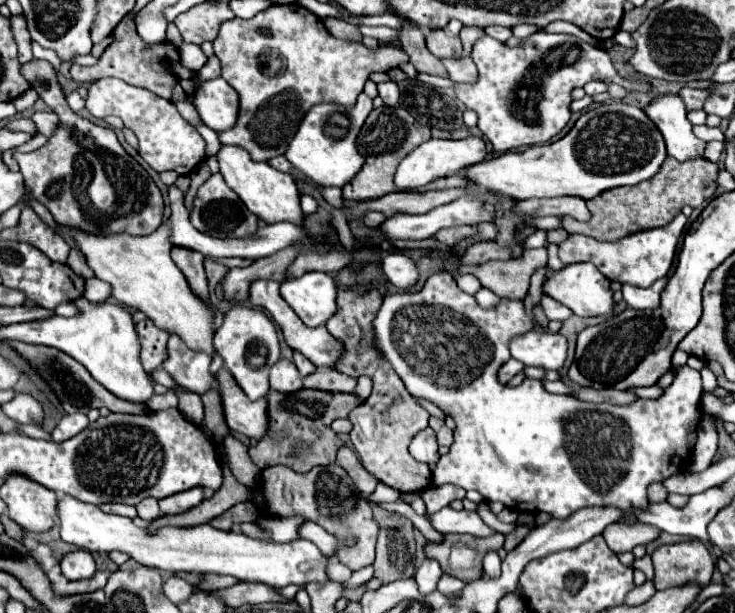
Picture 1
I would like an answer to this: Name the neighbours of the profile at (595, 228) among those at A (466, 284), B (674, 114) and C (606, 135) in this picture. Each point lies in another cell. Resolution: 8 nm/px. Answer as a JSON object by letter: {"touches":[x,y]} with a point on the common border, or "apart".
{"A":"apart","B":{"touches":[684,160]},"C":{"touches":[630,185]}}

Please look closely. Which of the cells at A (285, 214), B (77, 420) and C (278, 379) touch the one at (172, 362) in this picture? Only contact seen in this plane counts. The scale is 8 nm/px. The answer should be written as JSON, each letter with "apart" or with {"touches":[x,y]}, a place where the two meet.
{"A":"apart","B":"apart","C":"apart"}

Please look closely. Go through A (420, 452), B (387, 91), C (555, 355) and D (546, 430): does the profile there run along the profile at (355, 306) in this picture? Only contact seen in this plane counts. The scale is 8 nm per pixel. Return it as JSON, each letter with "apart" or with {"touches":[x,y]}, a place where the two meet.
{"A":{"touches":[409,445]},"B":"apart","C":"apart","D":{"touches":[384,356]}}

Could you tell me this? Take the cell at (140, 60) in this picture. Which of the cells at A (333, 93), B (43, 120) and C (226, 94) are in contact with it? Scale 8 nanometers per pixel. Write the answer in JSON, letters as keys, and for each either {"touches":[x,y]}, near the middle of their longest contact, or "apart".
{"A":{"touches":[219,62]},"B":"apart","C":{"touches":[200,83]}}

